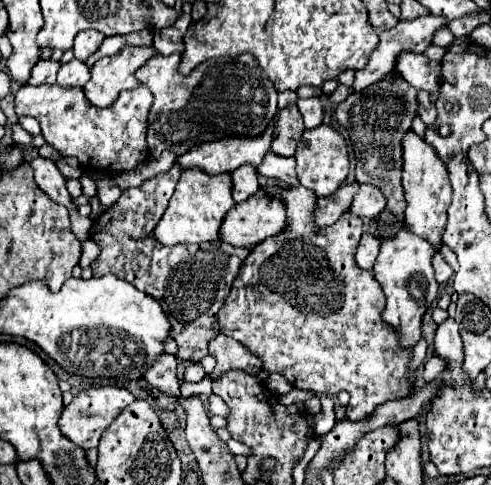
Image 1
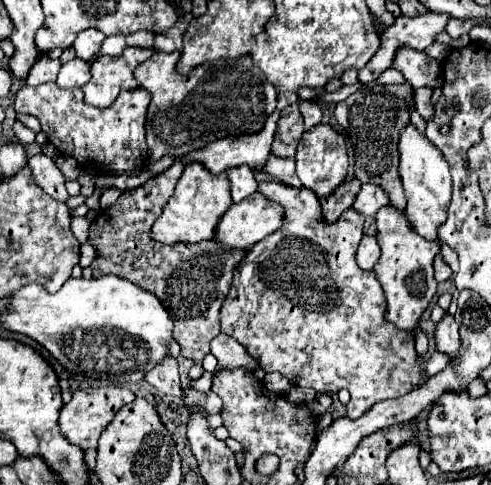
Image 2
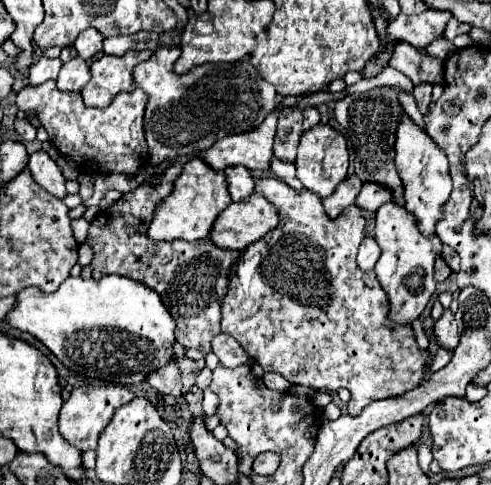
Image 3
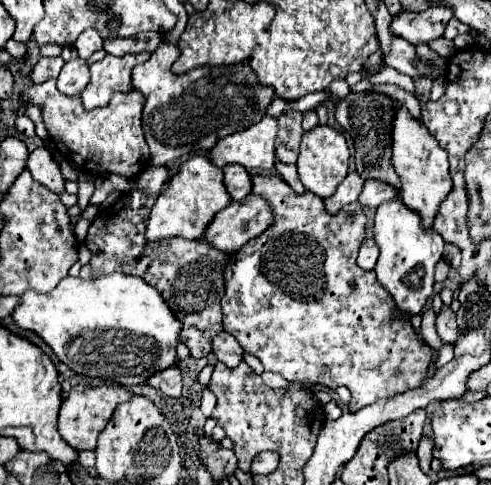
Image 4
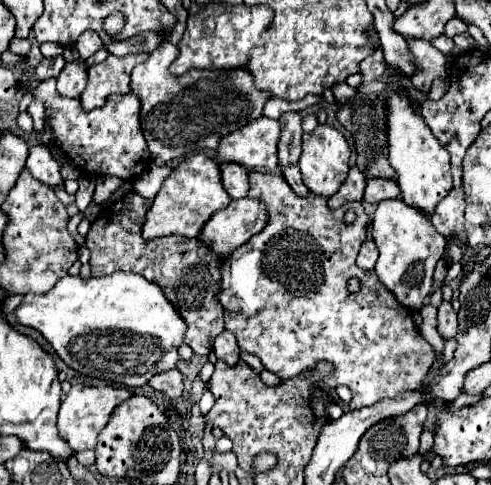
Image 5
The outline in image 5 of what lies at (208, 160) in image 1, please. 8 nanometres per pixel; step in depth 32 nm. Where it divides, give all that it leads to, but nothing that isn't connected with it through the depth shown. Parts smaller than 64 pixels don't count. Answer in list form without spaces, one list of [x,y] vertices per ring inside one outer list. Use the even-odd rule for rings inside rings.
[[[262,116],[240,130],[224,136],[216,148],[216,164],[236,162],[250,170],[274,172],[278,166],[276,144],[280,136],[278,120]]]

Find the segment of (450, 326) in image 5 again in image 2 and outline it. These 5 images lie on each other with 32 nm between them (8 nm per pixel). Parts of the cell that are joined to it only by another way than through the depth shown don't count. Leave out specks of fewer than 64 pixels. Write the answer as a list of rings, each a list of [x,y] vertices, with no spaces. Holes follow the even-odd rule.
[[[446,314],[442,322],[438,322],[438,328],[436,328],[436,350],[446,354],[450,360],[458,358],[458,350],[460,350],[458,324],[456,324],[456,320],[450,314]]]

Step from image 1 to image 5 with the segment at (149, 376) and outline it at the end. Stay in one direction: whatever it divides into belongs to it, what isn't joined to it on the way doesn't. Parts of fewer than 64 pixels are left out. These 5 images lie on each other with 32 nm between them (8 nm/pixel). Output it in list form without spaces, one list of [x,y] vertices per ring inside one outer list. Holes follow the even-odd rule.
[[[172,368],[168,372],[160,372],[160,374],[152,376],[152,380],[148,380],[148,384],[154,390],[166,394],[168,398],[180,398],[182,396],[184,384],[182,384],[182,374],[180,374],[178,368]]]

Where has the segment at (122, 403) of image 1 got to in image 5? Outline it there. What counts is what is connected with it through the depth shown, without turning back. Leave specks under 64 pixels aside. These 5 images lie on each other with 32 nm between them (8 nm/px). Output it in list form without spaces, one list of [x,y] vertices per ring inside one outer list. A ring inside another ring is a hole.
[[[76,384],[76,386],[72,386],[66,400],[62,400],[60,414],[58,414],[58,432],[60,432],[60,436],[70,444],[70,448],[74,452],[80,452],[80,450],[86,450],[86,448],[96,448],[96,436],[108,424],[108,418],[110,418],[112,410],[118,404],[122,404],[124,400],[128,400],[130,396],[132,396],[132,390],[124,388],[124,386],[112,384],[102,386]]]

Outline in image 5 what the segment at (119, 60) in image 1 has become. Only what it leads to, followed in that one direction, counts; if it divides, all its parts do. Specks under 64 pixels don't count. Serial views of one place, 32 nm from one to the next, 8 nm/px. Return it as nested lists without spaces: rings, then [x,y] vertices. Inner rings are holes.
[[[128,54],[128,56],[108,56],[100,64],[92,64],[88,68],[88,84],[80,96],[82,108],[94,110],[102,106],[108,96],[120,92],[130,92],[130,72],[136,64],[148,60],[148,54]]]

